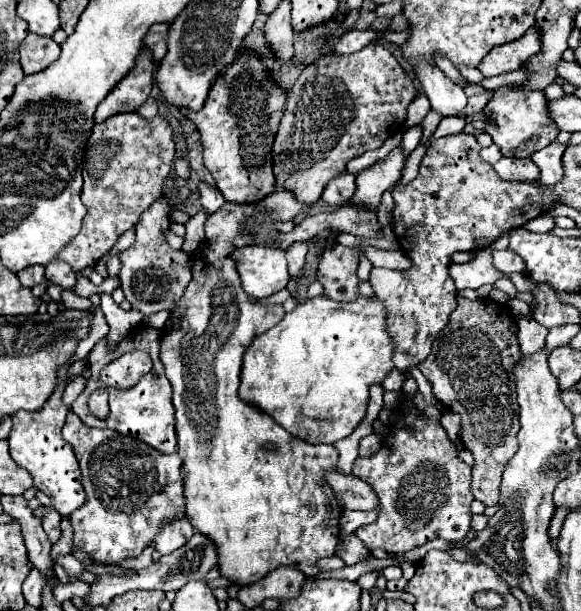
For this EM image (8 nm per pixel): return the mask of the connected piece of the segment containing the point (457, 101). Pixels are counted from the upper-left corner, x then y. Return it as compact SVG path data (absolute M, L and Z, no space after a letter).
M417 61L413 65L415 77L419 79L423 93L431 101L431 107L443 117L457 115L467 105L465 91L455 85L437 65L429 61Z

